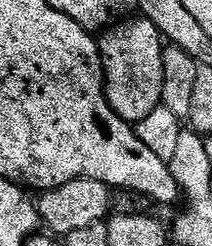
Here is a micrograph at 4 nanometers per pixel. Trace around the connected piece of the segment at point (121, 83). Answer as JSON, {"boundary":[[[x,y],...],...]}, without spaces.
{"boundary":[[[129,16],[105,29],[99,35],[100,64],[104,76],[104,94],[110,108],[122,121],[135,124],[146,120],[154,108],[162,105],[162,64],[164,47],[158,28],[150,20]]]}

